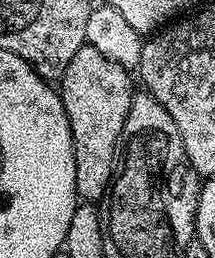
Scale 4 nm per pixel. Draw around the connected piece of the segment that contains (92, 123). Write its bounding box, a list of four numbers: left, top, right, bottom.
[58,43,134,202]

